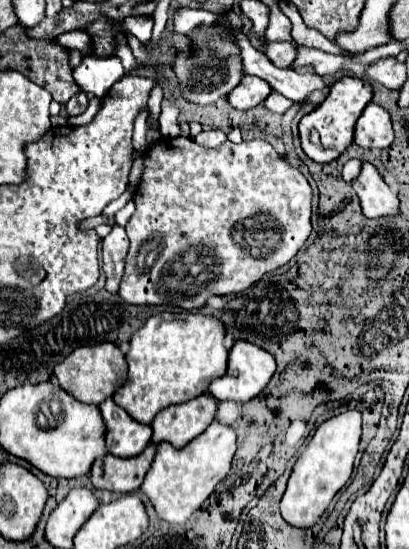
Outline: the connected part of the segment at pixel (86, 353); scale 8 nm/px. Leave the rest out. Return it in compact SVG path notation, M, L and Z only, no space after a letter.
M99 343L93 347L75 349L63 363L59 363L53 369L53 375L57 377L59 387L71 393L75 399L89 405L99 405L101 401L111 397L119 389L119 385L123 385L125 375L127 375L127 361L117 345Z

